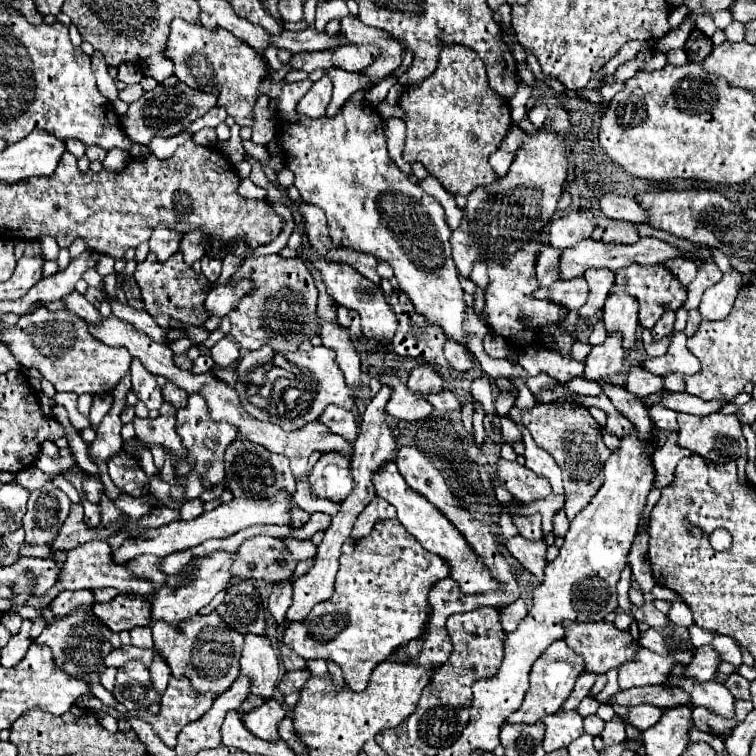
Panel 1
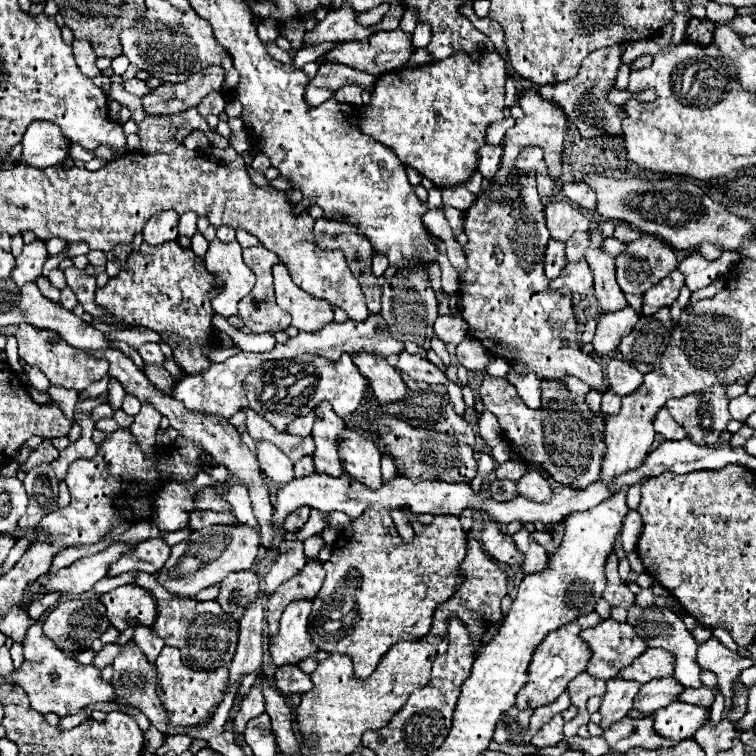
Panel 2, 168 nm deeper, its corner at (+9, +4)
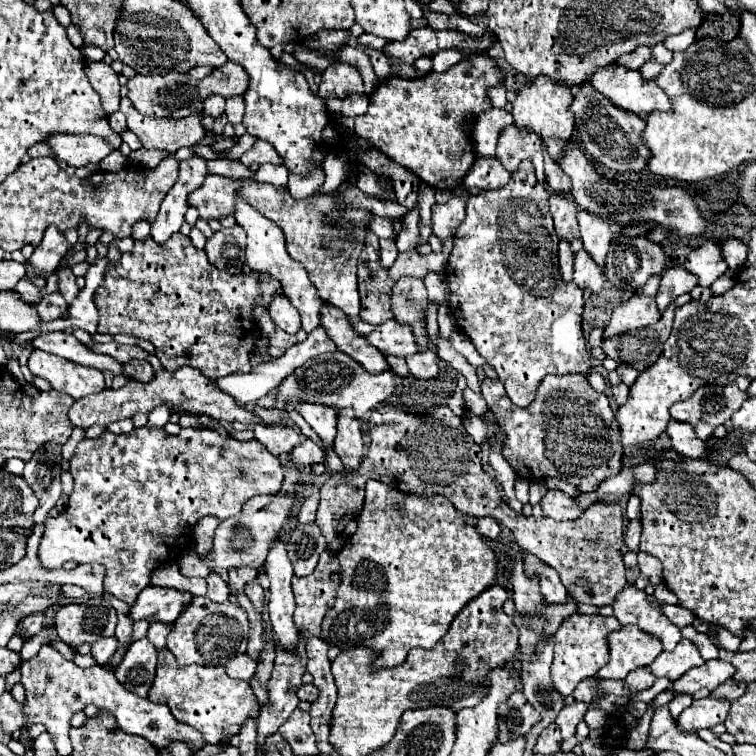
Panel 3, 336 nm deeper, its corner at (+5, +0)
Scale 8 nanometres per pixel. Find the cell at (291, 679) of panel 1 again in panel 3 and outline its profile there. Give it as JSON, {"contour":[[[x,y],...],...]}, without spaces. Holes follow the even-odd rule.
{"contour":[[[302,684],[302,686],[296,690],[296,696],[298,696],[300,700],[312,702],[312,700],[316,700],[316,696],[318,696],[318,688],[316,688],[314,684]]]}

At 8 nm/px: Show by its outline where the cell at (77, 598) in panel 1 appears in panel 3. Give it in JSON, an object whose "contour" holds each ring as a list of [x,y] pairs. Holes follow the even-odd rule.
{"contour":[[[34,612],[34,614],[28,614],[24,620],[22,620],[22,626],[26,628],[28,634],[36,634],[38,630],[44,628],[44,612]]]}

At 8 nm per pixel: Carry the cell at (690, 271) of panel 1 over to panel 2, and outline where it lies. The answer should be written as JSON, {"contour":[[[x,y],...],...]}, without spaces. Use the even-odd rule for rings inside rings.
{"contour":[[[642,236],[626,244],[626,252],[616,256],[616,280],[624,294],[644,294],[678,266],[676,254],[666,242]]]}

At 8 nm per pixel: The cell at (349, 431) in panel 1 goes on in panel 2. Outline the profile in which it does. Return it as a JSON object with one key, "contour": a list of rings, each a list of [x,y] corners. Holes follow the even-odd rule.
{"contour":[[[310,412],[308,416],[300,416],[294,422],[290,422],[288,428],[286,428],[286,432],[296,434],[296,436],[310,436],[312,424],[314,424],[314,412]]]}

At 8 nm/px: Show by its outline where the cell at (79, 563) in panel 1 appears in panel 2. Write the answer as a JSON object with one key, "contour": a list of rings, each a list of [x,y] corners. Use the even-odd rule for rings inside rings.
{"contour":[[[138,572],[134,584],[140,584],[148,592],[152,592],[158,604],[158,618],[152,626],[154,634],[158,634],[168,646],[176,646],[182,652],[182,660],[186,666],[194,670],[216,670],[220,666],[228,666],[234,658],[238,644],[238,622],[220,608],[218,602],[198,602],[186,596],[170,596],[166,588],[160,588],[156,576]]]}

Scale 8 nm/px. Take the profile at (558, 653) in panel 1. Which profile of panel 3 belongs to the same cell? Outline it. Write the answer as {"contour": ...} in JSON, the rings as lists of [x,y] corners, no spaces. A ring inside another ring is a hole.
{"contour":[[[570,616],[562,622],[562,628],[554,634],[554,662],[552,662],[552,682],[558,694],[568,696],[574,692],[576,684],[584,678],[594,676],[608,660],[608,634],[618,630],[620,624],[614,616]]]}

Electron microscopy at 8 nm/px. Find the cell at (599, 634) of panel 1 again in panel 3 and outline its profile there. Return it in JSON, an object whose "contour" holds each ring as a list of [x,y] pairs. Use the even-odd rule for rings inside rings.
{"contour":[[[622,626],[608,636],[610,660],[598,670],[600,678],[624,680],[632,670],[648,666],[662,652],[662,644],[656,636],[648,636],[640,628]]]}

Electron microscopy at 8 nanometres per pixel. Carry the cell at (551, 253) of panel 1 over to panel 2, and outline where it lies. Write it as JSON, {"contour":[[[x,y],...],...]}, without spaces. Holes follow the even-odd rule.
{"contour":[[[550,240],[546,248],[546,276],[552,280],[556,278],[562,268],[566,266],[566,254],[564,254],[566,244],[560,240]]]}

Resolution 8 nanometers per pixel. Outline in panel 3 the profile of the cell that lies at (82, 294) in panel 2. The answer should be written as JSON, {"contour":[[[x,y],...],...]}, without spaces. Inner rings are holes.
{"contour":[[[62,268],[62,270],[60,270],[58,288],[60,288],[60,292],[62,292],[62,296],[66,298],[66,302],[68,302],[68,304],[72,304],[72,302],[76,300],[76,296],[78,296],[80,288],[78,288],[78,284],[76,284],[76,276],[72,274],[72,270],[70,270],[70,268]]]}

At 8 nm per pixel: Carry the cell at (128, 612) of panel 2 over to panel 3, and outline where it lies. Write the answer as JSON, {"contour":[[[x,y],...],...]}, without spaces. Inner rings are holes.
{"contour":[[[146,586],[140,594],[138,600],[130,606],[128,618],[138,622],[162,622],[162,624],[172,624],[182,608],[192,600],[192,594],[172,590],[172,588],[160,588],[160,586]]]}

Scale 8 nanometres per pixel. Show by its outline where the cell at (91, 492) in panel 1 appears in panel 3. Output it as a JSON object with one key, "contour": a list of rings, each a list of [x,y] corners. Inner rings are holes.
{"contour":[[[150,426],[136,428],[128,434],[112,434],[106,430],[100,438],[84,438],[70,460],[70,474],[74,478],[74,490],[66,510],[56,518],[48,516],[44,522],[38,560],[46,570],[62,568],[68,560],[78,564],[104,564],[106,592],[126,604],[134,604],[138,592],[148,586],[148,578],[154,568],[164,562],[172,562],[178,556],[180,544],[188,542],[192,526],[202,516],[214,514],[220,520],[230,518],[242,510],[242,504],[248,498],[258,494],[276,494],[284,478],[280,458],[272,456],[258,440],[234,440],[230,448],[222,448],[216,432],[210,428],[182,428],[177,436],[168,436],[164,430]]]}

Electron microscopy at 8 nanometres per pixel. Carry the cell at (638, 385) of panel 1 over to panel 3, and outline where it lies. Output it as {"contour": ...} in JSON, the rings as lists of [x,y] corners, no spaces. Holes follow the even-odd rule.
{"contour":[[[618,366],[616,368],[616,372],[620,374],[620,378],[622,378],[622,382],[626,384],[626,386],[632,386],[634,382],[636,382],[636,378],[638,378],[638,372],[634,370],[634,368],[630,368],[630,366]]]}

